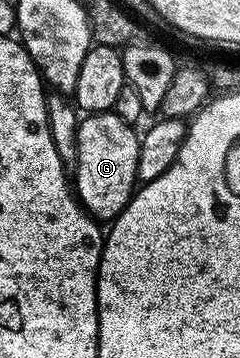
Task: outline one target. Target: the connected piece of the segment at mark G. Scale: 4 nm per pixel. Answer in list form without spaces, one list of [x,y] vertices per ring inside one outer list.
[[[113,112],[87,114],[77,132],[77,164],[73,190],[92,219],[113,220],[126,208],[137,189],[137,156],[140,135],[132,123]]]

